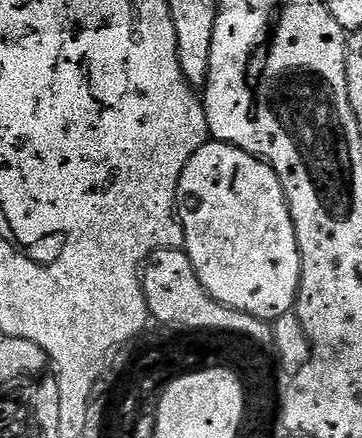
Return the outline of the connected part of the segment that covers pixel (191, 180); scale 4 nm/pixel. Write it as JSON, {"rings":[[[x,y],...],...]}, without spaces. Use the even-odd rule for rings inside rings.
{"rings":[[[206,143],[194,153],[190,162],[186,162],[186,170],[182,170],[182,178],[178,182],[178,190],[176,191],[176,211],[180,217],[180,224],[184,227],[183,251],[188,253],[190,262],[194,266],[204,289],[219,304],[225,304],[227,308],[238,310],[243,315],[256,316],[260,320],[269,322],[275,322],[287,312],[295,309],[296,296],[300,293],[300,251],[296,241],[294,222],[288,209],[288,200],[284,196],[280,179],[276,177],[276,172],[270,165],[264,163],[260,157],[251,156],[250,153],[243,152],[241,148],[234,147],[233,144]]]}

